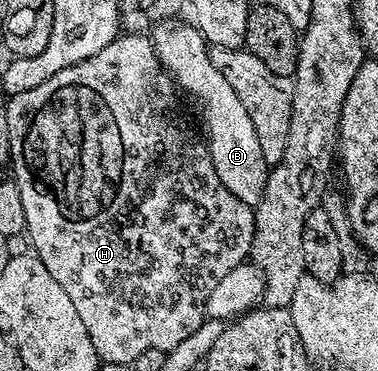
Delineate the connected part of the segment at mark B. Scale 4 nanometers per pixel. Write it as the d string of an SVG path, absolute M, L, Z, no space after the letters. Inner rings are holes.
M172 18L155 25L153 29L155 54L160 64L166 68L167 75L174 79L176 85L182 91L184 88L203 107L203 124L207 127L205 140L209 145L213 170L217 170L217 178L225 186L225 190L229 190L229 194L241 198L241 202L252 206L257 205L261 202L263 191L267 185L269 166L265 162L265 154L261 154L261 142L257 142L257 130L253 130L253 118L249 118L245 106L241 106L237 94L233 94L233 86L229 86L229 82L225 82L221 70L217 70L217 66L213 66L209 45L199 33L199 29L195 27L194 23L182 24L181 21L182 19Z

